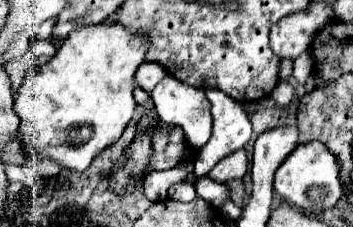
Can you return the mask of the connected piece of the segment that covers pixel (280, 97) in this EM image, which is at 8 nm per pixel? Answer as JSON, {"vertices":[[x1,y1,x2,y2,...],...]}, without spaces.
{"vertices":[[280,81,280,83,276,85,276,89,270,93,270,97,282,107,282,105,286,105,286,103,292,101,292,97,294,97,294,87,292,87,288,81]]}

